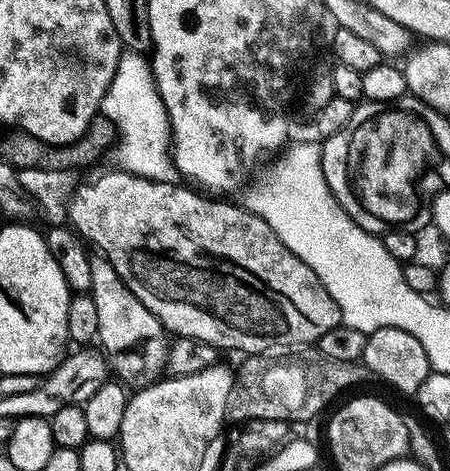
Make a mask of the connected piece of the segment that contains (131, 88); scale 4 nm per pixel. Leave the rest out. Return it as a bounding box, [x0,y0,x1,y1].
[102,52,178,181]

